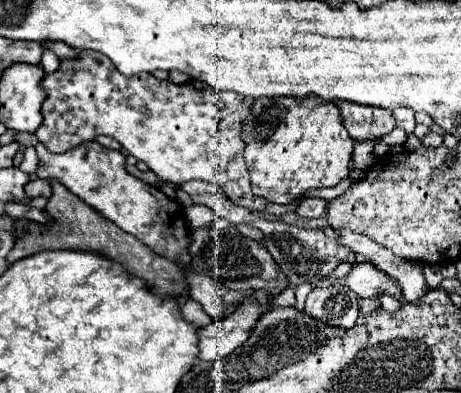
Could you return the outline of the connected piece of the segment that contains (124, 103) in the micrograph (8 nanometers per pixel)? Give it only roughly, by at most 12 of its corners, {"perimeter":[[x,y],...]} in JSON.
{"perimeter":[[82,50],[42,78],[36,136],[104,134],[166,182],[212,182],[252,212],[252,102],[126,78]]}

